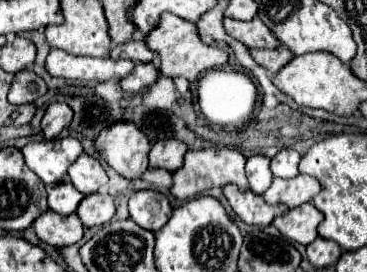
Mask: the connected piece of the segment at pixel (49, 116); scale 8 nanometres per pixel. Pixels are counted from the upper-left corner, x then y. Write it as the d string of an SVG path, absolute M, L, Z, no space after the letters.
M50 103L42 117L42 133L46 139L56 139L72 121L72 109L66 103Z

